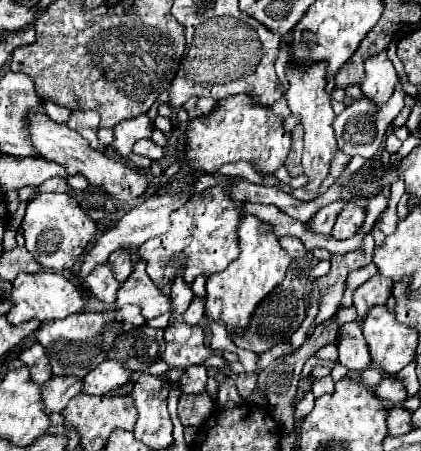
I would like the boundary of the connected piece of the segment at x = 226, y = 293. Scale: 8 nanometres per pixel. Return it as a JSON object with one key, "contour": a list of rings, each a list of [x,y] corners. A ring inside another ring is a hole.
{"contour":[[[248,214],[242,218],[238,234],[240,234],[240,256],[234,264],[218,274],[210,274],[206,282],[206,310],[204,314],[222,324],[230,334],[240,336],[248,330],[250,316],[258,308],[258,304],[284,280],[286,270],[290,266],[288,252],[278,244],[278,236],[270,226],[270,234],[260,236],[258,226],[262,224],[260,218]]]}

